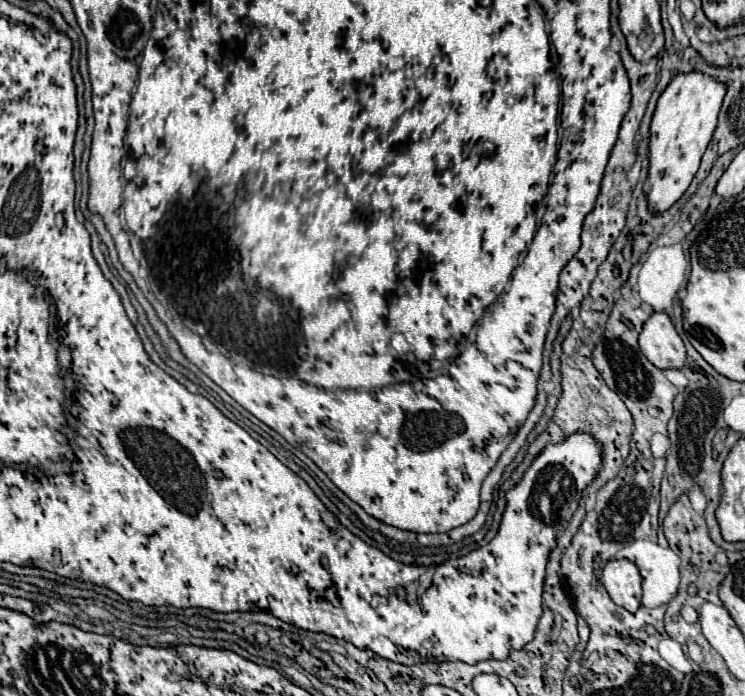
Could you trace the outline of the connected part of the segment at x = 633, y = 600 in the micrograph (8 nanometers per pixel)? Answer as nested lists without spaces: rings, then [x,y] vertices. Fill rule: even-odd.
[[[612,559],[602,569],[602,585],[608,591],[610,599],[628,609],[636,611],[642,599],[642,577],[638,567],[628,559]]]

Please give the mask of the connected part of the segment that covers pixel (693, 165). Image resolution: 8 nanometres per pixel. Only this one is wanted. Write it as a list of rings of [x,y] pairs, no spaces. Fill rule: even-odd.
[[[692,71],[676,75],[660,95],[656,111],[650,121],[650,139],[648,139],[650,191],[646,193],[646,201],[650,213],[668,211],[688,189],[690,181],[698,171],[700,157],[704,155],[716,129],[716,119],[724,93],[726,93],[724,85],[716,83],[712,77]]]

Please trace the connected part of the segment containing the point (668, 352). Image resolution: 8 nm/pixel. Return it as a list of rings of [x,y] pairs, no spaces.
[[[654,311],[640,333],[640,349],[658,369],[682,369],[686,347],[664,311]]]

